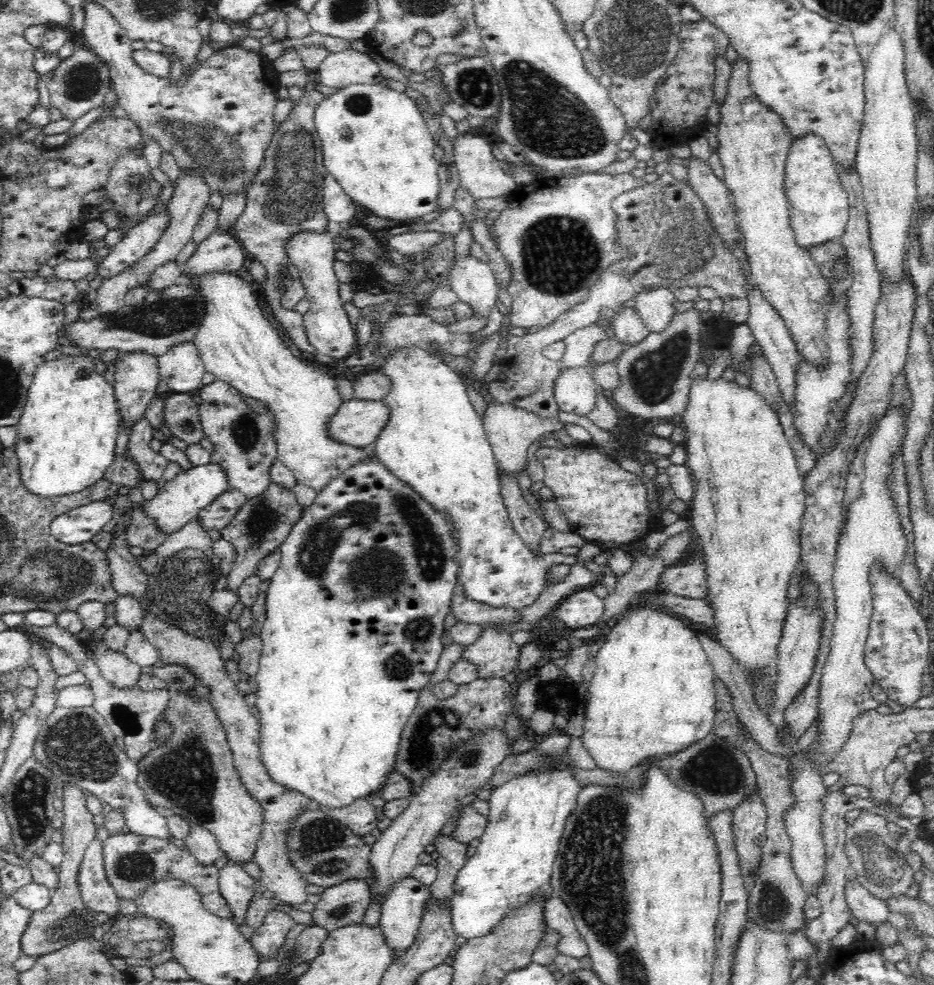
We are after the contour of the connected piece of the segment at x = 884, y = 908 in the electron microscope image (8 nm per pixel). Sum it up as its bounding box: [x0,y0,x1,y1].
[845,871,891,928]

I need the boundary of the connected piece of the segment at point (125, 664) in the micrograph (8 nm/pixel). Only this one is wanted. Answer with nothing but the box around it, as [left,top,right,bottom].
[95,642,141,688]

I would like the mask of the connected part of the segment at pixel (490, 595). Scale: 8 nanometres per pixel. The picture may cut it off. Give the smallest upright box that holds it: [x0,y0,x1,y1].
[374,345,577,608]

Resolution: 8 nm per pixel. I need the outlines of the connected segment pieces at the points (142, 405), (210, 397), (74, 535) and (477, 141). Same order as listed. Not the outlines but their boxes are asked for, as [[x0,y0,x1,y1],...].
[[114,352,160,433],[198,380,277,498],[51,500,114,544],[453,133,519,200]]

